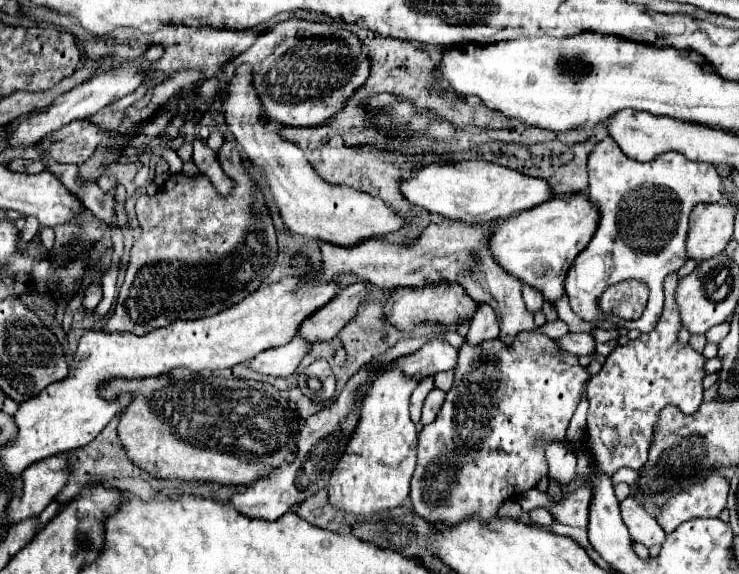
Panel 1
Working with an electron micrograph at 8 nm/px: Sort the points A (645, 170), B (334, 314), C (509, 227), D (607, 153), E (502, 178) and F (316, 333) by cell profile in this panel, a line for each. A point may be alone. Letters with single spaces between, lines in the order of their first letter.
A D
B F
C
E

